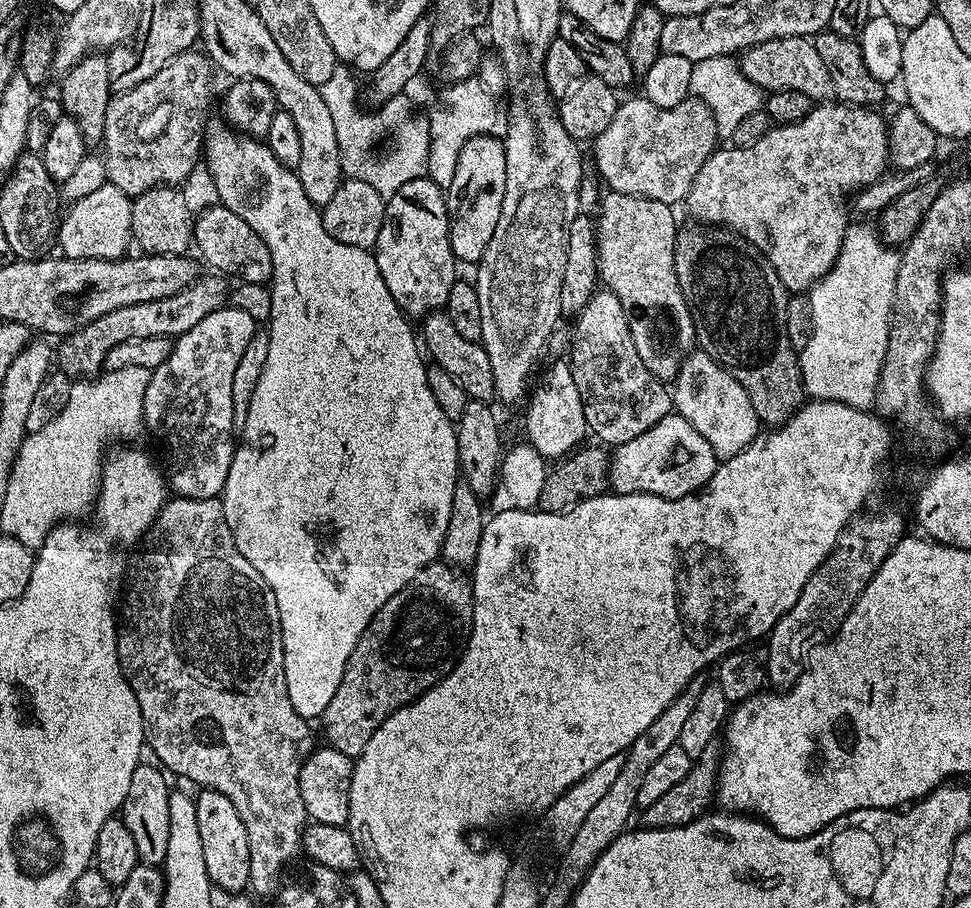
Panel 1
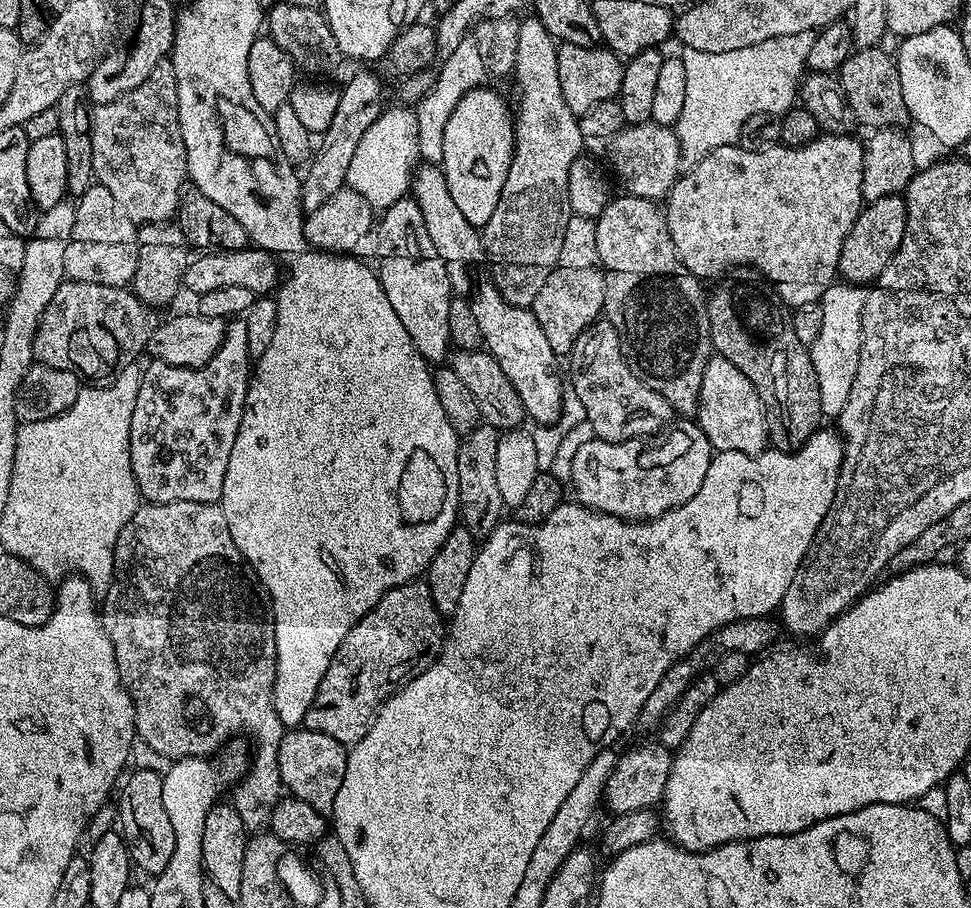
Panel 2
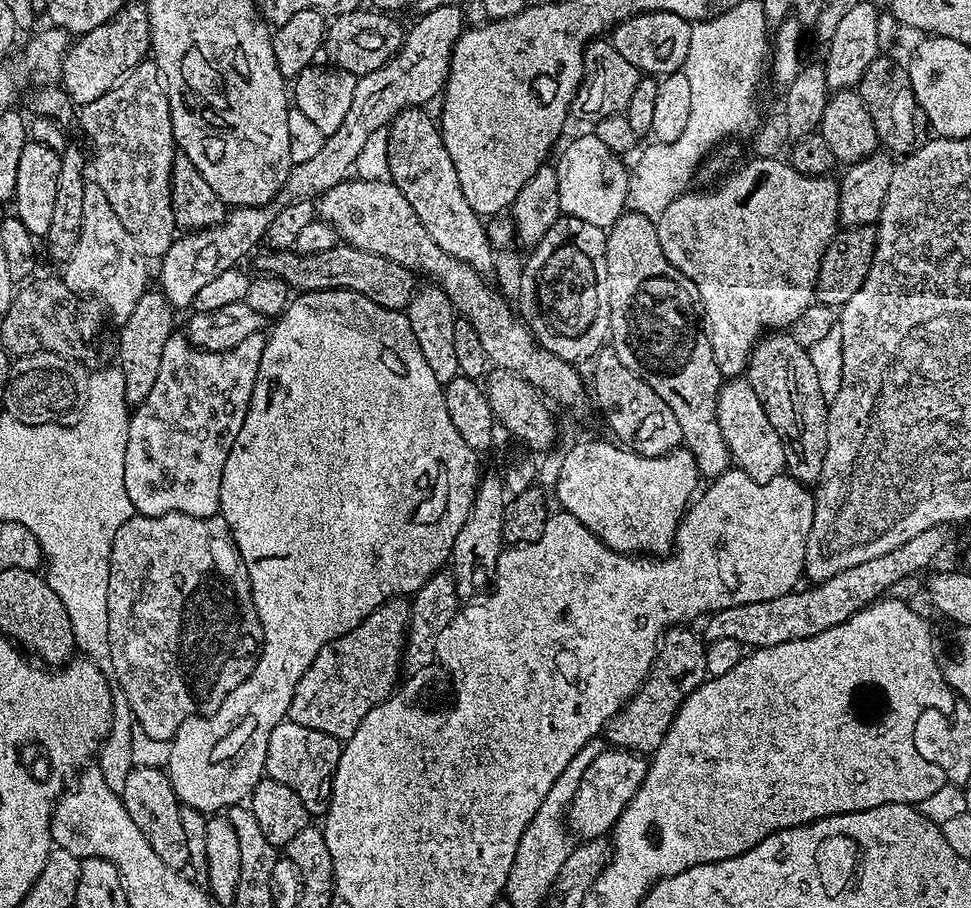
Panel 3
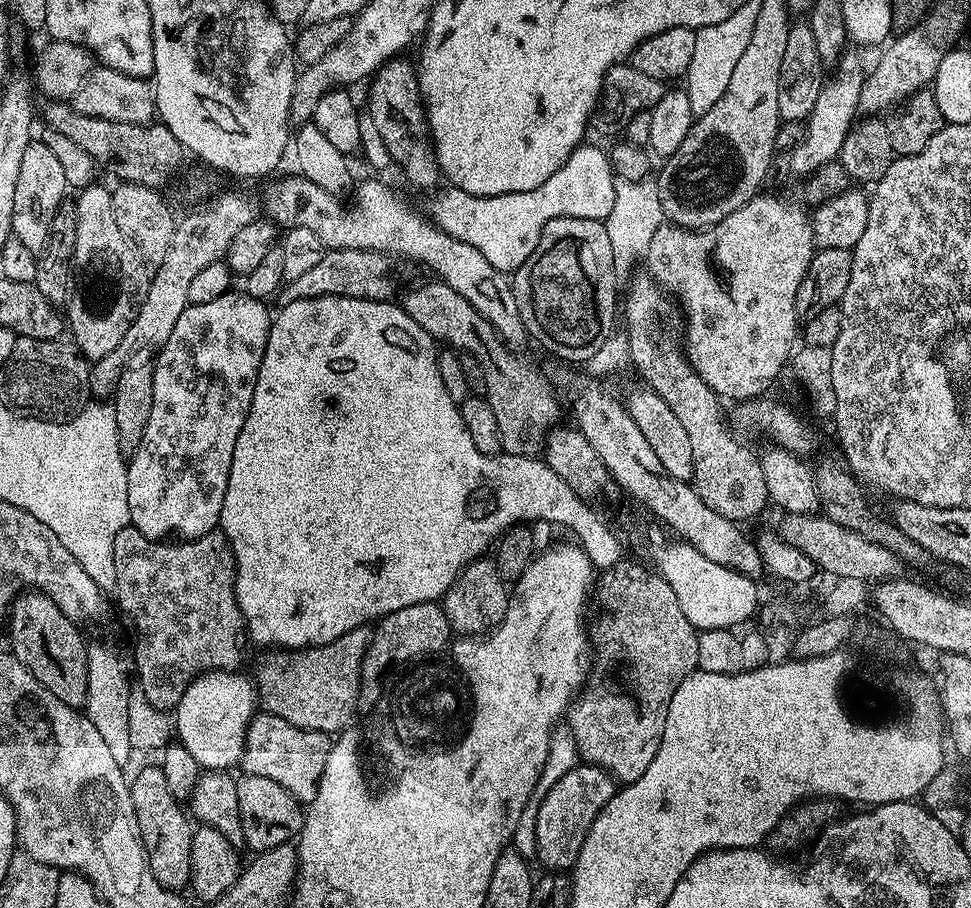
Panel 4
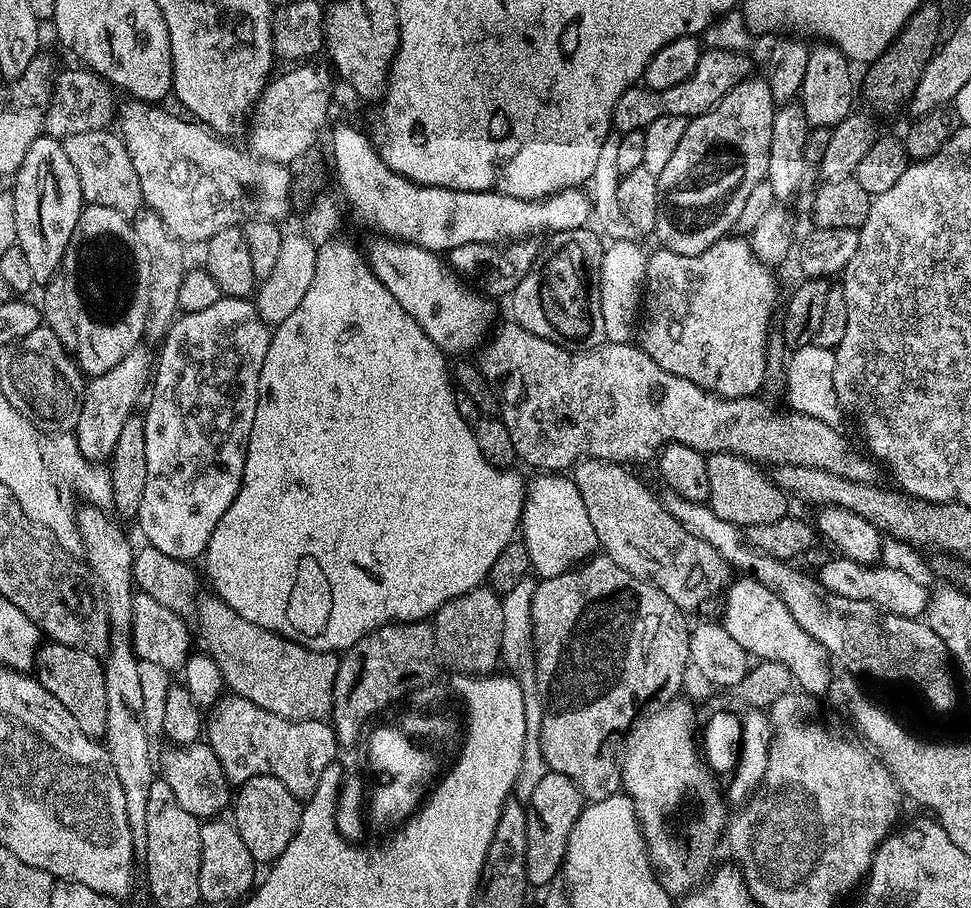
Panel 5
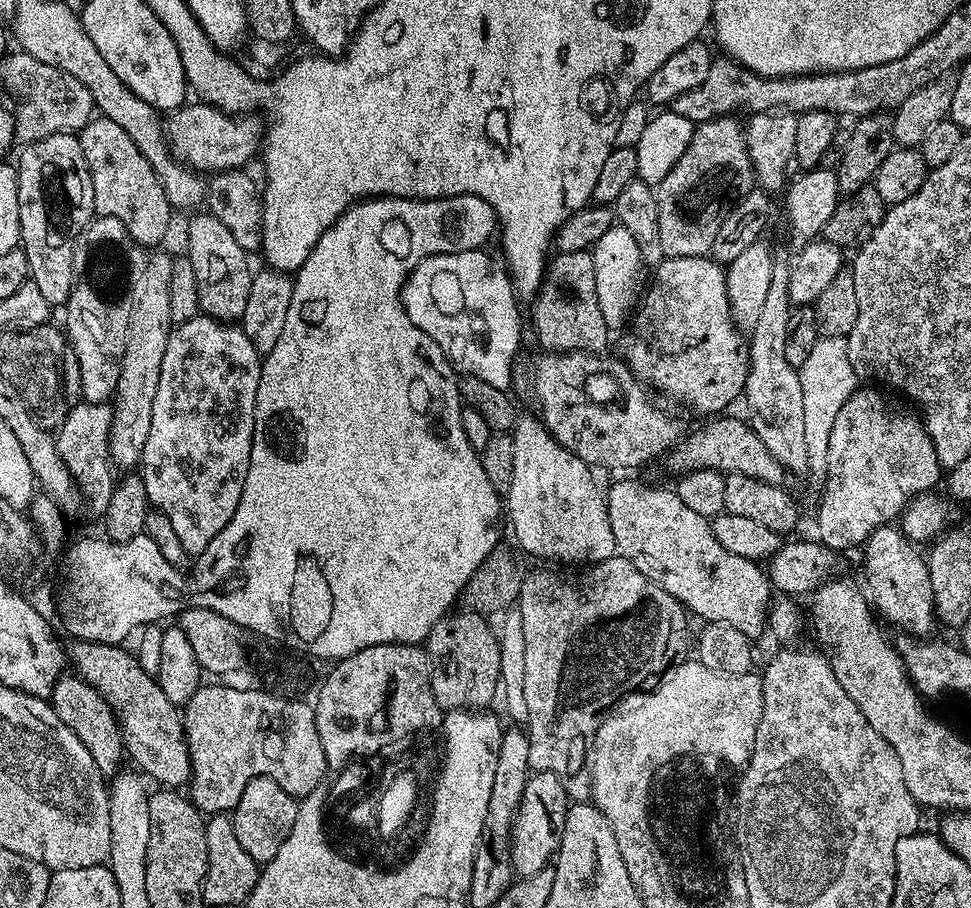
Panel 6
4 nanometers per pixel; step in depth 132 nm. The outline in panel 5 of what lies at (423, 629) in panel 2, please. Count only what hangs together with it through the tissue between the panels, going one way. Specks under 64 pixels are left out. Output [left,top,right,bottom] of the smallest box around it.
[194,595,340,720]

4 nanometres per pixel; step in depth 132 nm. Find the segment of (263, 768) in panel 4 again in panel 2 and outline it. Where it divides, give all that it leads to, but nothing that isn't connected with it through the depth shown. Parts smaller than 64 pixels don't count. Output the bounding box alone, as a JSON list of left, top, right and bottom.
[278,726,347,814]

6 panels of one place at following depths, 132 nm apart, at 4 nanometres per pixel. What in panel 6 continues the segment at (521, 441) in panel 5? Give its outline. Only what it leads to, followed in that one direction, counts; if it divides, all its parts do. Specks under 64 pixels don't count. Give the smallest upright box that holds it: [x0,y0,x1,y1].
[528,351,686,468]

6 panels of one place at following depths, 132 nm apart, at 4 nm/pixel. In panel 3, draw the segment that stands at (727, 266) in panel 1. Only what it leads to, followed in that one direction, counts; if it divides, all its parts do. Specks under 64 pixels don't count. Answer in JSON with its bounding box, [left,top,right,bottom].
[746,334,830,486]

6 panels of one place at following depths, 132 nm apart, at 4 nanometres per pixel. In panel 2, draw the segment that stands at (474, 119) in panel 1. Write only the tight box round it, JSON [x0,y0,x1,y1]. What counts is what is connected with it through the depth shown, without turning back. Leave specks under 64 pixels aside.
[415,35,488,163]

